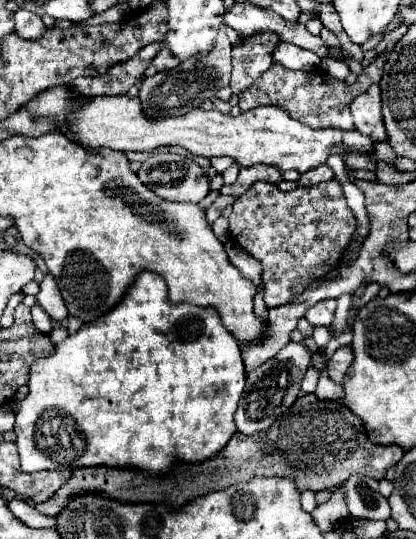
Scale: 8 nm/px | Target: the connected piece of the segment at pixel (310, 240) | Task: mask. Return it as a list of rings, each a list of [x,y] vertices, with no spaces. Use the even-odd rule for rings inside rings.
[[[336,179],[314,187],[296,187],[294,191],[288,191],[288,193],[280,191],[278,185],[274,183],[258,181],[244,195],[236,197],[232,207],[234,211],[228,217],[228,221],[230,221],[230,233],[234,235],[234,241],[254,259],[264,263],[266,305],[288,303],[292,301],[292,297],[298,297],[312,281],[332,273],[332,269],[340,265],[342,255],[350,243],[350,237],[356,231],[356,217],[346,205],[342,185]]]

